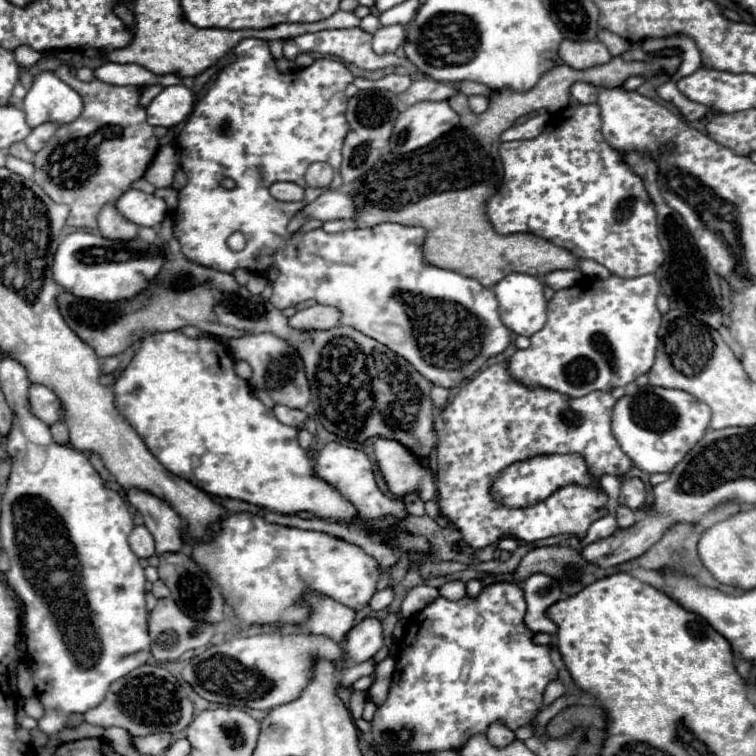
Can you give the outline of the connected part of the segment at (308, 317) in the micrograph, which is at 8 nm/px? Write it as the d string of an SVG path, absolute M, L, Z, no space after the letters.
M312 305L308 309L298 311L294 317L290 317L290 325L298 327L302 331L306 329L330 329L340 323L342 313L330 305Z

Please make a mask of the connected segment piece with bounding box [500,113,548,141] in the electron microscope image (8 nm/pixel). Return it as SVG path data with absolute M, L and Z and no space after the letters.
M534 115L530 117L526 123L520 123L520 125L512 125L510 129L506 129L502 133L502 141L516 141L516 139L534 139L542 133L544 125L548 121L548 115Z

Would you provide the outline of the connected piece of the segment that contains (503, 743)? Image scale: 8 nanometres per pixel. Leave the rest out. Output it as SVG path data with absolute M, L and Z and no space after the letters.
M494 723L490 725L490 731L486 733L486 737L492 747L508 747L514 741L514 731L502 727L500 723Z

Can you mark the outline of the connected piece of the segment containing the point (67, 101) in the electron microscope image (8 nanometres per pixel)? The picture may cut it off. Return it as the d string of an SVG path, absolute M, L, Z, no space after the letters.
M46 71L34 79L22 111L26 113L26 123L30 127L38 127L46 121L62 127L78 119L82 113L82 99L72 87Z

